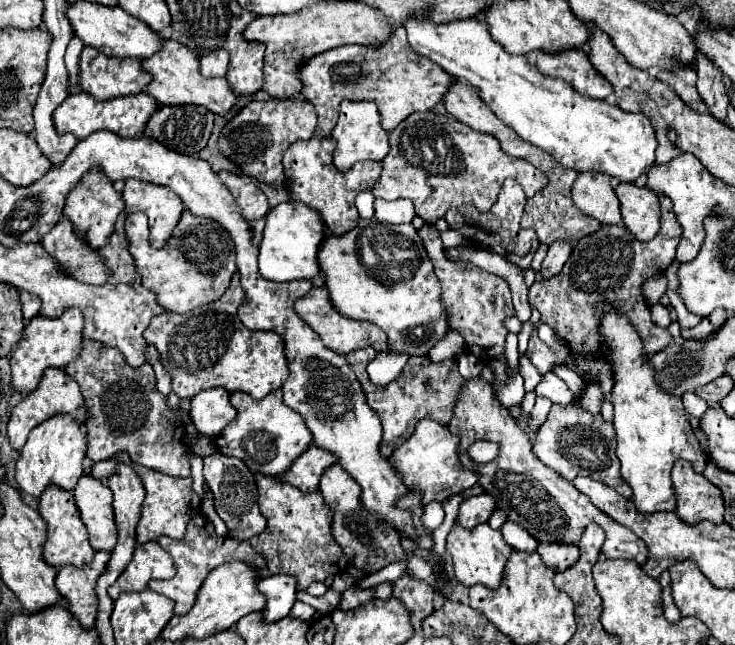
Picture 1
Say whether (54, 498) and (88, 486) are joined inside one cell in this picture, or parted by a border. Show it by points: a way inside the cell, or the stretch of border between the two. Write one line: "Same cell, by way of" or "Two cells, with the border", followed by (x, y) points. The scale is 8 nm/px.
Two cells, with the border (73, 490), (81, 519), (88, 529), (91, 547), (96, 552)

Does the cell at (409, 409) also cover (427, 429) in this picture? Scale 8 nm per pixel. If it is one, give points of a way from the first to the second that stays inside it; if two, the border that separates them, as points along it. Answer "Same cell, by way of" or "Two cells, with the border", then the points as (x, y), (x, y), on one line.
Two cells, with the border (394, 452), (398, 446), (401, 446), (409, 439), (414, 433), (417, 423), (423, 419), (433, 419), (433, 421), (441, 423), (441, 425), (448, 426)

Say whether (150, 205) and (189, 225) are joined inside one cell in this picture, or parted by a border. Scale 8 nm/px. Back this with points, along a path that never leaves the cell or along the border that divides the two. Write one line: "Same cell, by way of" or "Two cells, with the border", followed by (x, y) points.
Two cells, with the border (166, 244), (168, 243), (170, 236), (173, 234), (174, 228), (177, 227), (178, 220), (181, 220), (182, 212), (186, 210)

